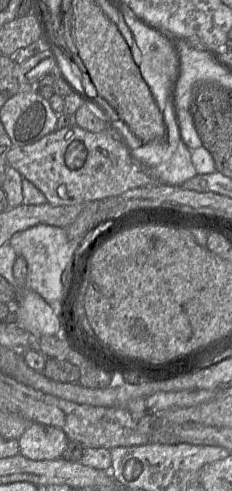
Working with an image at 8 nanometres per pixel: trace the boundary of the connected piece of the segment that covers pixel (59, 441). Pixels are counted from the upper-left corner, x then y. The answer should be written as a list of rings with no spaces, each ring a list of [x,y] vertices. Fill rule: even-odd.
[[[32,423],[17,440],[19,454],[33,461],[62,458],[69,440],[55,427]]]

